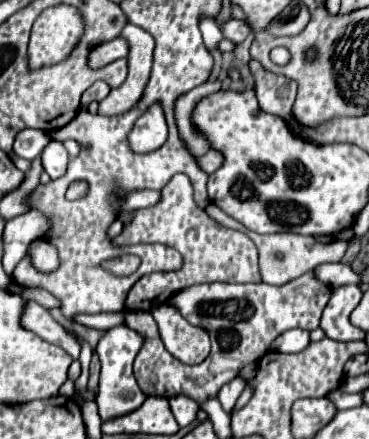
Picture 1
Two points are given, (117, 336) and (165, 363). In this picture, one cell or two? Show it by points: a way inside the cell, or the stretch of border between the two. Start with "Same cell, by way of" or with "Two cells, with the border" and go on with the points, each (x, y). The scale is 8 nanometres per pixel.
Two cells, with the border (123, 324), (133, 329), (137, 334), (140, 334), (144, 340), (140, 351), (138, 351), (134, 359), (133, 370), (140, 389), (147, 396)

